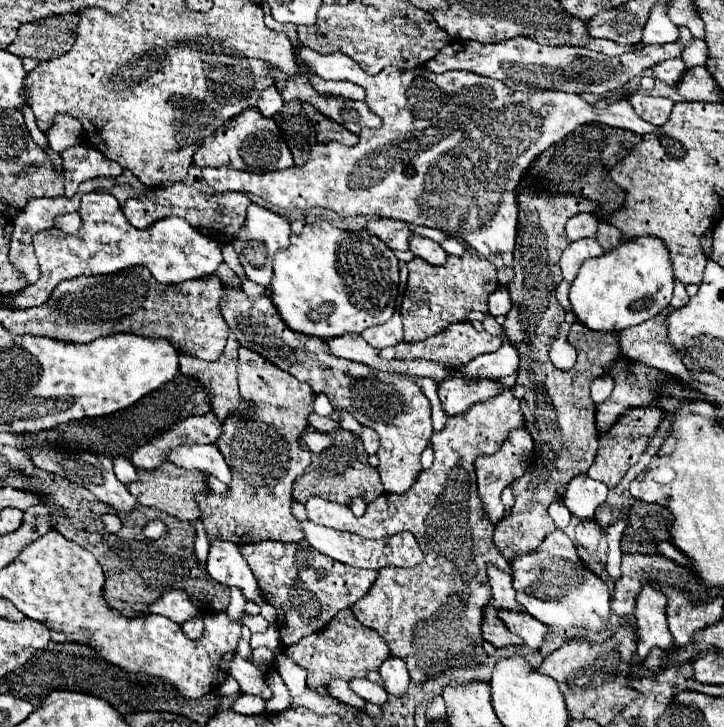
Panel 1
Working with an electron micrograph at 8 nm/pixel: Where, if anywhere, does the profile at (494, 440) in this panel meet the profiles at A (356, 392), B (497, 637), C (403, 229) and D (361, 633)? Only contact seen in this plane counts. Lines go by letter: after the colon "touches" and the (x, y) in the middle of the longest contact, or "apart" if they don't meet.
A: touches (405, 490)
B: touches (481, 620)
C: apart
D: touches (373, 629)

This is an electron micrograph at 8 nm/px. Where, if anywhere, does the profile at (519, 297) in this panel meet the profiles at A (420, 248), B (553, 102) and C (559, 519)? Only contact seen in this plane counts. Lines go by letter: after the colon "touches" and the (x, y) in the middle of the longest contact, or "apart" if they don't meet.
A: apart
B: touches (517, 213)
C: touches (549, 515)

